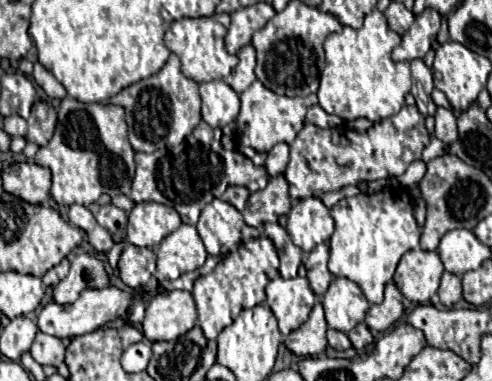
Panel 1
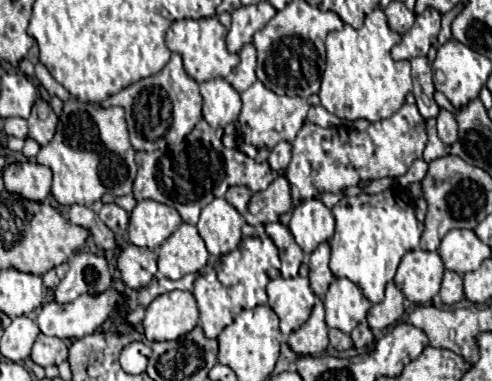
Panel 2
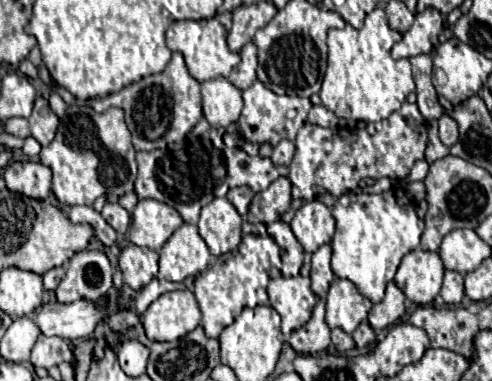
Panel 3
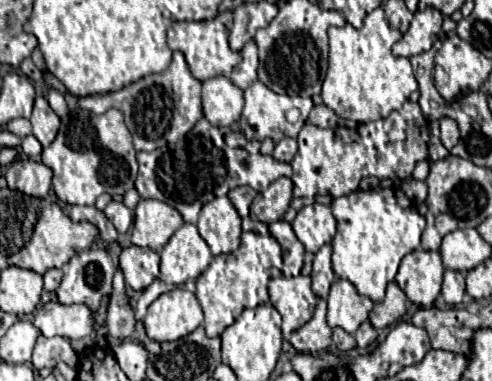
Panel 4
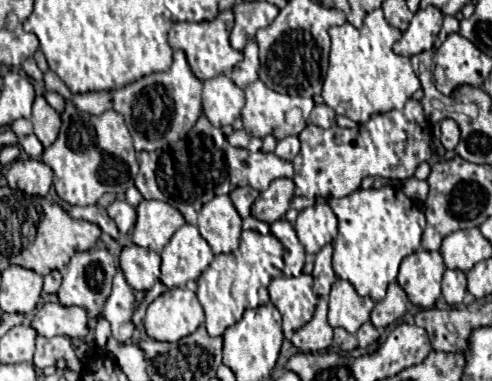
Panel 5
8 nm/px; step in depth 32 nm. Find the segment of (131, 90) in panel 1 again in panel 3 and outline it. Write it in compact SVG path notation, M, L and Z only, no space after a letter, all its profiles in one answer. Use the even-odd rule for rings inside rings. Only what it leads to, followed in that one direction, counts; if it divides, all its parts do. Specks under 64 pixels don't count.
M180 52L172 54L172 60L164 72L146 76L146 78L122 88L120 92L108 94L104 98L86 100L84 106L92 108L96 112L106 112L112 106L122 108L126 114L126 126L132 134L132 144L136 150L164 148L170 142L170 138L174 138L174 140L184 138L202 118L200 82L190 76L190 72L184 64L184 56L180 56Z

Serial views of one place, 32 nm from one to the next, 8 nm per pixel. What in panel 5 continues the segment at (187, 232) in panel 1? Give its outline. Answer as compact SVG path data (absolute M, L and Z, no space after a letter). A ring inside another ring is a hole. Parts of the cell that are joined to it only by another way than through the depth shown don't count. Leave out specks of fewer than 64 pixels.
M184 224L162 250L160 282L168 288L184 288L188 282L194 282L212 260L214 252L198 228Z

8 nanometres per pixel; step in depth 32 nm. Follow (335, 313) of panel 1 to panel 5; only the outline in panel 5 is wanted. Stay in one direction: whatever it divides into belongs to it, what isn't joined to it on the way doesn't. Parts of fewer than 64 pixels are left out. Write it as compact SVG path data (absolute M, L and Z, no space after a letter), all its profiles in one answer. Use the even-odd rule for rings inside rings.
M336 280L330 292L330 308L328 308L328 324L332 328L342 326L350 334L356 334L358 328L370 320L370 312L374 308L372 298L362 298L356 294L354 286L346 280Z

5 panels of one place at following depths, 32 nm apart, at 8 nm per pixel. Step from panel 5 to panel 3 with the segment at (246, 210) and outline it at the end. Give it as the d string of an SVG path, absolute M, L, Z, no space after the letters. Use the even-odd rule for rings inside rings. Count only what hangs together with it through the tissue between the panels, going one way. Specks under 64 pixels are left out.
M248 186L230 188L228 194L226 194L226 198L236 206L236 210L238 210L240 216L246 216L248 214L248 204L252 202L252 196L254 196L254 192Z

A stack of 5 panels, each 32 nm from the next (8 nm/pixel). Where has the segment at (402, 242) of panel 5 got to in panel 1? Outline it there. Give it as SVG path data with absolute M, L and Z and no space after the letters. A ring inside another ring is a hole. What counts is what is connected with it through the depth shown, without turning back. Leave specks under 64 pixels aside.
M384 188L378 194L358 194L342 198L330 210L336 230L330 238L328 268L334 276L344 276L360 286L370 304L384 300L384 286L392 280L400 258L420 242L420 224L414 218L412 196L406 188Z

